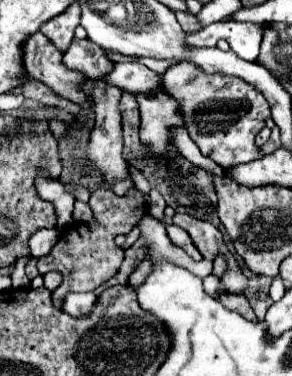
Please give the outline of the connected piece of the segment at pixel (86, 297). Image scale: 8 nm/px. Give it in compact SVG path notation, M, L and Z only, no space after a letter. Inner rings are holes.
M71 290L69 294L65 294L65 302L61 304L63 304L63 310L69 312L71 316L83 316L93 308L95 300L97 296L93 292L73 292Z

